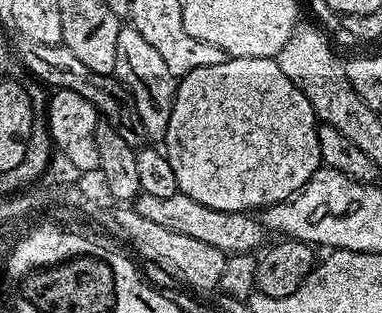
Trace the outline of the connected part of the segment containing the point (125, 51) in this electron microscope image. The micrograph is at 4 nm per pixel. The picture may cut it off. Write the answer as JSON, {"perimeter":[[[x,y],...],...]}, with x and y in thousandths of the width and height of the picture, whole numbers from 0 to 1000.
{"perimeter":[[[338,77],[322,80],[319,99],[304,115],[304,217],[296,246],[351,310],[356,358],[366,358],[385,444],[432,444],[469,252],[440,230],[440,204],[429,204],[419,166],[408,166],[408,153],[398,153],[398,141],[387,141],[387,128],[377,128],[377,115],[366,115],[366,102],[356,102],[356,89]]]}

